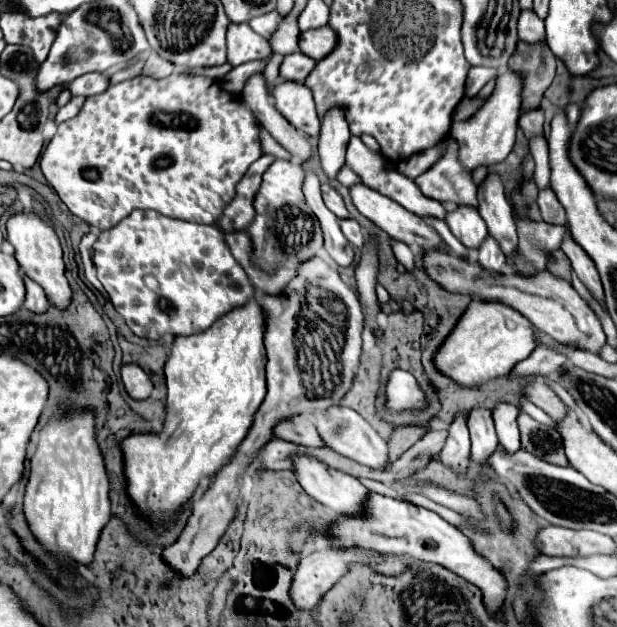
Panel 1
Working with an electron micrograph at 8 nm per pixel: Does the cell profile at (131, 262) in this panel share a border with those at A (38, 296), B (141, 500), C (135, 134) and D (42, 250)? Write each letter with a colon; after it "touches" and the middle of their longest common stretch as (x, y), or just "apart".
A: apart
B: touches (215, 319)
C: touches (160, 213)
D: apart

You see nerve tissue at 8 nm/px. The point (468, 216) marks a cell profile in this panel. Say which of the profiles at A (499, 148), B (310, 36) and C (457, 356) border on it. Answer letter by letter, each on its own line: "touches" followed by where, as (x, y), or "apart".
A: apart
B: apart
C: apart

